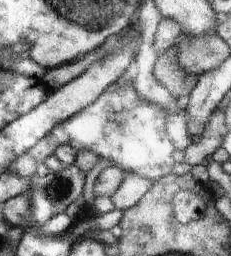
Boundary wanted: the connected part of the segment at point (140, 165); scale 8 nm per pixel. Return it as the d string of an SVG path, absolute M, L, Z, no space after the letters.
M118 83L114 91L102 93L92 105L70 117L66 123L54 127L50 135L38 141L28 153L38 161L50 157L56 147L70 145L76 151L92 151L100 159L112 159L123 172L130 171L152 182L172 174L175 147L166 133L166 113L158 105L146 101L136 93L132 83Z

